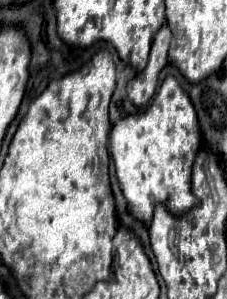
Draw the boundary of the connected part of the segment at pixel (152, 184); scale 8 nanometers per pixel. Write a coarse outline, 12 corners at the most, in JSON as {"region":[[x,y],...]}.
{"region":[[173,76],[109,150],[135,218],[193,206],[201,132]]}

